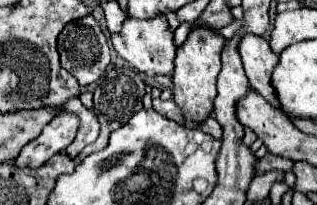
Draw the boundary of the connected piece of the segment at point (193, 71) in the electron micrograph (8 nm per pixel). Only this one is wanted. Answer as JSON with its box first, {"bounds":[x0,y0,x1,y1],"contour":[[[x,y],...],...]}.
{"bounds":[173,28,225,126],"contour":[[[193,28],[187,40],[179,46],[175,58],[175,74],[173,74],[173,100],[185,114],[185,126],[193,126],[193,122],[201,122],[213,110],[213,100],[217,96],[217,76],[221,68],[221,50],[225,38],[217,34],[213,28]]]}

